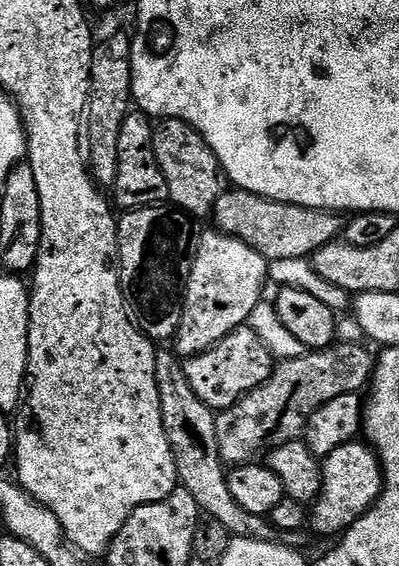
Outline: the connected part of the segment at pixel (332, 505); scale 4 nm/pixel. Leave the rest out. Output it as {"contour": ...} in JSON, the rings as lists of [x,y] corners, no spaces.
{"contour":[[[363,442],[337,446],[333,454],[322,457],[321,467],[321,488],[309,512],[309,528],[319,536],[335,538],[351,528],[353,522],[361,519],[375,504],[383,489],[383,468],[379,464],[379,457]]]}

